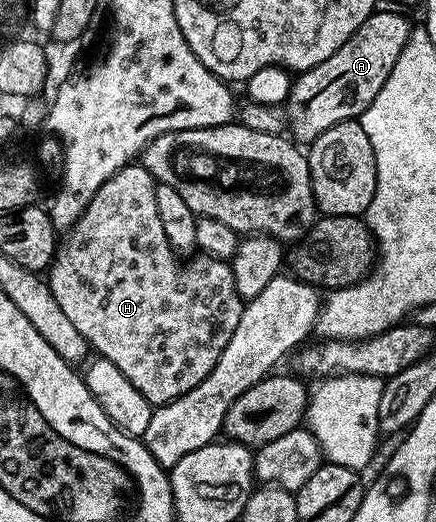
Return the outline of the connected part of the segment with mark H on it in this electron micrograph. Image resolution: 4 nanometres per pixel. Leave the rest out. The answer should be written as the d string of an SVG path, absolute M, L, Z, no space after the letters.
M130 163L115 171L115 175L111 175L111 179L107 179L107 183L103 183L103 187L95 191L95 197L91 199L91 203L87 203L87 211L83 211L73 228L64 234L63 240L57 246L53 263L47 270L49 289L55 295L55 303L59 303L59 307L63 307L64 313L67 314L67 319L75 323L75 331L83 335L94 354L115 363L115 367L119 367L119 371L123 371L123 375L127 375L127 379L131 379L131 383L135 383L135 387L139 387L139 391L143 391L143 395L155 407L171 403L179 399L179 395L187 395L191 387L199 387L199 383L203 383L203 379L207 379L207 375L215 371L215 363L219 363L219 355L223 355L227 343L231 343L231 335L235 335L235 327L239 327L239 319L246 307L246 302L235 287L235 275L229 261L206 255L197 255L193 259L190 265L181 266L182 258L174 253L173 248L167 243L167 235L163 233L163 222L159 220L159 211L155 208L154 179L141 164Z

